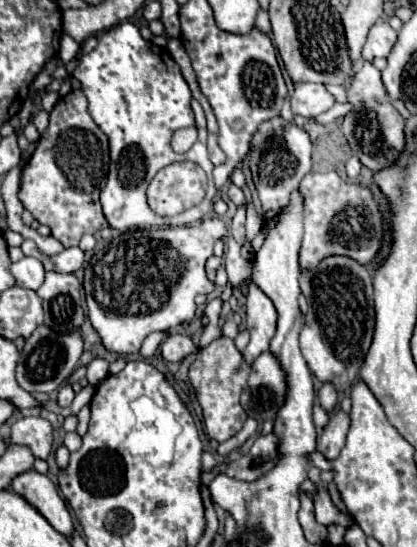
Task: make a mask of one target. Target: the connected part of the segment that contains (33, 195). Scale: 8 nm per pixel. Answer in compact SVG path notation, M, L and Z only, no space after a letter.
M83 90L63 96L51 110L49 128L41 134L39 144L23 168L19 200L33 218L51 228L65 248L79 246L83 234L97 234L105 226L99 204L99 192L107 182L109 142L87 112Z

